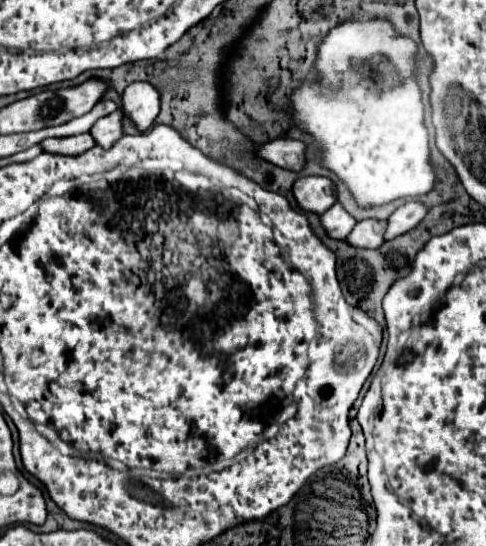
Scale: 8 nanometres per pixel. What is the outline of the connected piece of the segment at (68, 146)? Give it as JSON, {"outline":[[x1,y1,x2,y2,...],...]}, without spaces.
{"outline":[[90,132,78,134,78,136,66,136,66,138,46,138,42,142,42,148,52,154,68,154,78,156,94,146,94,136]]}

